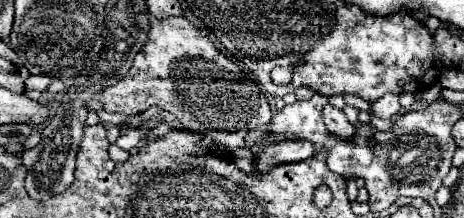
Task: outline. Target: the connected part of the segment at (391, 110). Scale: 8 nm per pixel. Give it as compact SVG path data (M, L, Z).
M387 94L371 104L371 110L381 118L393 118L399 112L399 94Z

